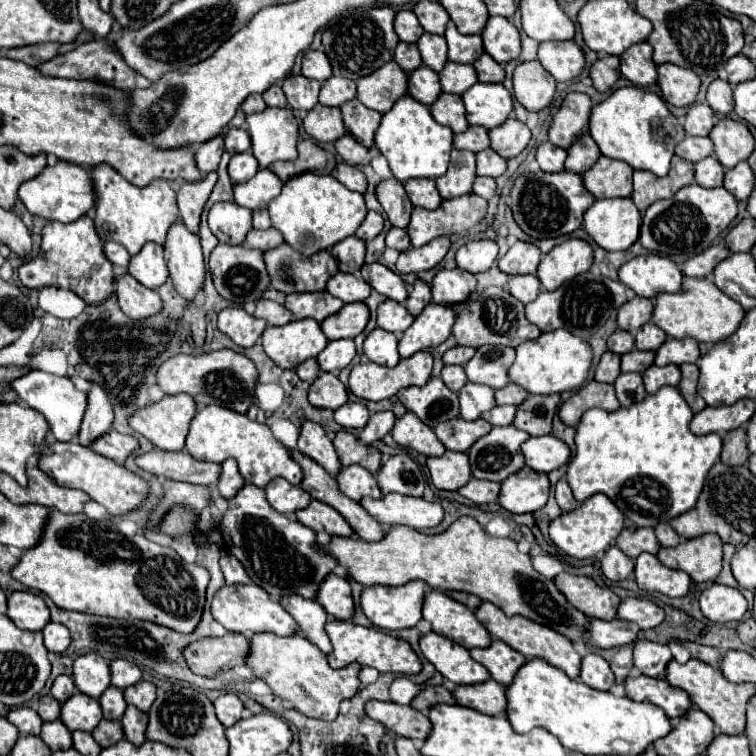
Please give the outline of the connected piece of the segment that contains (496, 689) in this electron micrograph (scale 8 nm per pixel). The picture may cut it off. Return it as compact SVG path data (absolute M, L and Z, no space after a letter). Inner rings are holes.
M489 679L479 685L461 685L455 687L453 697L457 703L475 709L483 715L505 715L507 713L507 697L505 685Z

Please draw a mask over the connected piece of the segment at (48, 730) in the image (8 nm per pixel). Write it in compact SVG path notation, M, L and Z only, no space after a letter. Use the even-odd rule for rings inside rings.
M51 721L51 723L43 723L43 731L41 731L41 739L47 743L47 747L51 751L59 751L59 749L69 749L71 747L71 731L65 729L63 721Z

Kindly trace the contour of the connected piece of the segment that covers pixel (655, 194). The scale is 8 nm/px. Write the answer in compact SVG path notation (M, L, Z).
M689 163L689 171L687 175L677 175L677 179L667 177L655 177L649 171L633 171L633 203L637 205L637 209L643 213L653 201L657 199L665 199L665 197L673 197L673 193L685 185L693 183L693 167Z

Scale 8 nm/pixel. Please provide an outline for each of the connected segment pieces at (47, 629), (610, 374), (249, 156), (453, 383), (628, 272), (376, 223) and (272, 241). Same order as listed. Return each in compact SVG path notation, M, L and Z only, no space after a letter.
M47 623L41 633L45 639L45 647L53 653L63 653L71 643L69 629L65 629L65 625L61 623Z
M605 351L597 369L595 369L595 381L599 383L613 383L617 379L617 375L621 373L621 355L617 353L611 353L611 351Z
M251 151L235 153L229 161L229 177L233 183L249 181L259 171L259 163Z
M455 365L455 367L443 367L443 371L441 371L441 379L443 379L443 383L451 389L451 391L459 391L465 383L467 383L467 377L465 377L465 371L463 371L463 367L459 365Z
M639 255L619 267L619 281L631 287L637 295L653 299L659 293L677 293L683 273L667 257Z
M369 211L365 221L355 231L355 235L363 241L369 241L369 239L375 239L381 233L381 229L383 229L383 217L377 211Z
M251 229L247 233L247 239L245 239L245 245L251 247L251 249L259 249L259 251L267 251L267 249L273 249L277 245L283 243L283 237L277 229L265 229L265 231L259 231L259 229Z

